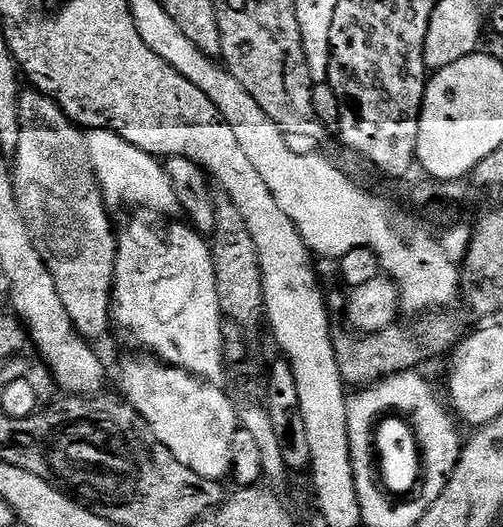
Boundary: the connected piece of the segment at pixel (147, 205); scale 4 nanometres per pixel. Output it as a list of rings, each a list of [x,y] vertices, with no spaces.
[[[91,129],[85,134],[85,139],[88,159],[98,177],[102,197],[111,210],[117,211],[125,205],[131,205],[134,209],[151,209],[154,213],[163,213],[166,219],[173,218],[170,216],[179,212],[176,191],[172,191],[166,166],[159,158],[140,151],[140,147],[132,147],[132,143],[120,139],[120,135],[107,129]]]

